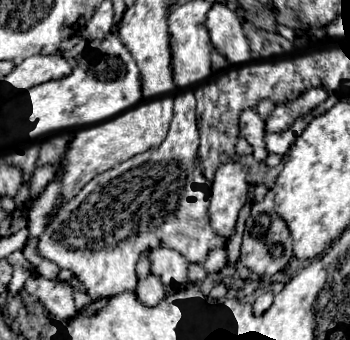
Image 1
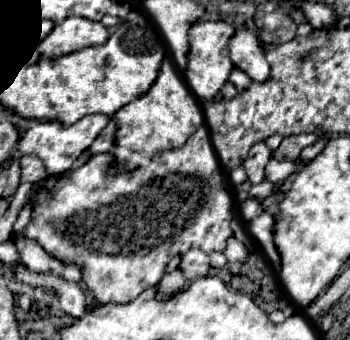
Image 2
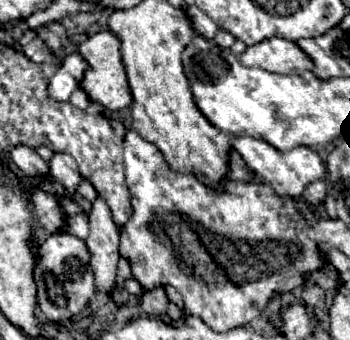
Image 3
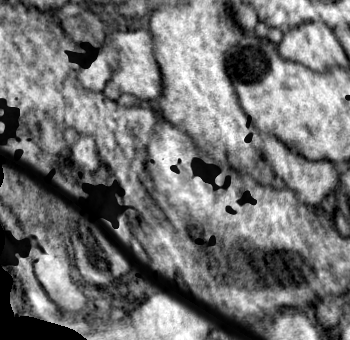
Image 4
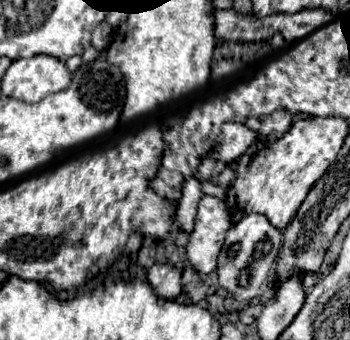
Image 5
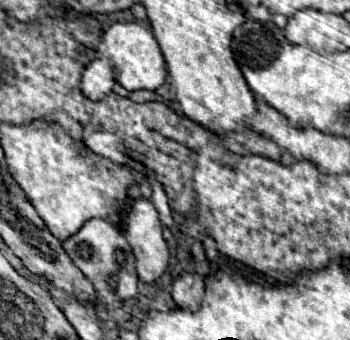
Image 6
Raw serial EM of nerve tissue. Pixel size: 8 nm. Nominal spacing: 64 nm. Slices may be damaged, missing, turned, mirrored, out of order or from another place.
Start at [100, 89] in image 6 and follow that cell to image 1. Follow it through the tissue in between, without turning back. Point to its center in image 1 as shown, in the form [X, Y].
[226, 34]

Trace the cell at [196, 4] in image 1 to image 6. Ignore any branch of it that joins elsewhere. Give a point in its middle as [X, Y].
[138, 62]

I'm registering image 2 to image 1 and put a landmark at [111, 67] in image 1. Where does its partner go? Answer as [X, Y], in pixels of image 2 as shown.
[146, 40]

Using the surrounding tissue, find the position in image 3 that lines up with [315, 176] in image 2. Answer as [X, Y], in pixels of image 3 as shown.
[12, 200]

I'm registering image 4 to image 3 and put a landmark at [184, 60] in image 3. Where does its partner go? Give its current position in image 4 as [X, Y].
[224, 59]

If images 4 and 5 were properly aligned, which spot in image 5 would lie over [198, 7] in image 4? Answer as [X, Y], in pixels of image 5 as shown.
[158, 21]

